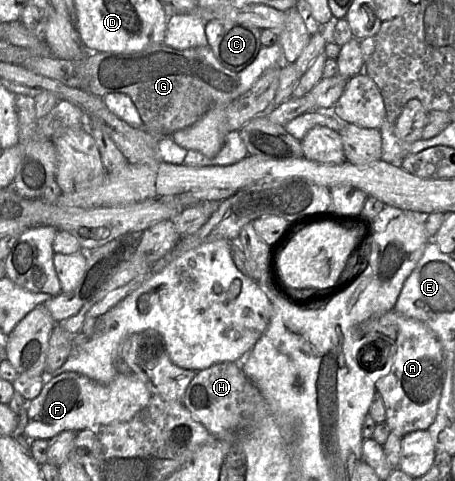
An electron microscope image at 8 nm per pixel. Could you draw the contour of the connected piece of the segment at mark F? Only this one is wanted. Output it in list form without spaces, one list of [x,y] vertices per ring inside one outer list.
[[[66,371],[44,384],[38,396],[27,403],[24,435],[31,440],[50,440],[63,431],[82,431],[129,421],[148,405],[151,397],[146,384],[133,374],[119,374],[112,382],[103,384],[83,374]]]

